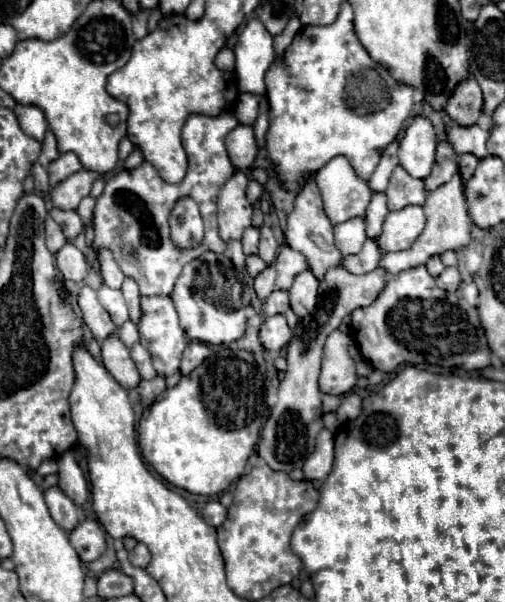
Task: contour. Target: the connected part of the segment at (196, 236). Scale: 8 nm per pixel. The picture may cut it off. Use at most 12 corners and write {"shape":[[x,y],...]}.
{"shape":[[179,198],[169,216],[171,242],[197,248],[203,220],[191,198]]}

